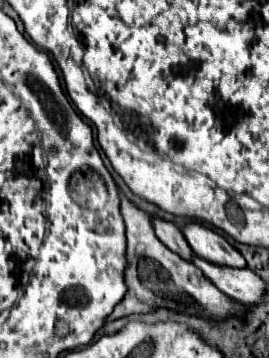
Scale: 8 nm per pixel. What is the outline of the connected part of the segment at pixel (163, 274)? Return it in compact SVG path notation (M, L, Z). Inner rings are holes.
M118 190L120 194L120 214L124 218L126 224L126 260L128 266L124 270L124 282L126 282L126 296L122 298L122 302L114 308L114 312L106 318L106 322L118 320L122 316L128 314L146 314L152 312L154 308L166 306L166 308L176 308L180 312L186 312L190 316L198 316L198 318L210 318L214 322L220 322L228 316L228 306L232 306L232 310L236 310L236 300L224 296L216 286L212 286L212 282L208 282L208 278L204 278L204 274L200 274L200 270L196 270L196 266L192 266L192 262L180 258L176 252L168 250L154 234L152 224L150 224L150 216L140 210L138 206L134 206L122 190Z

